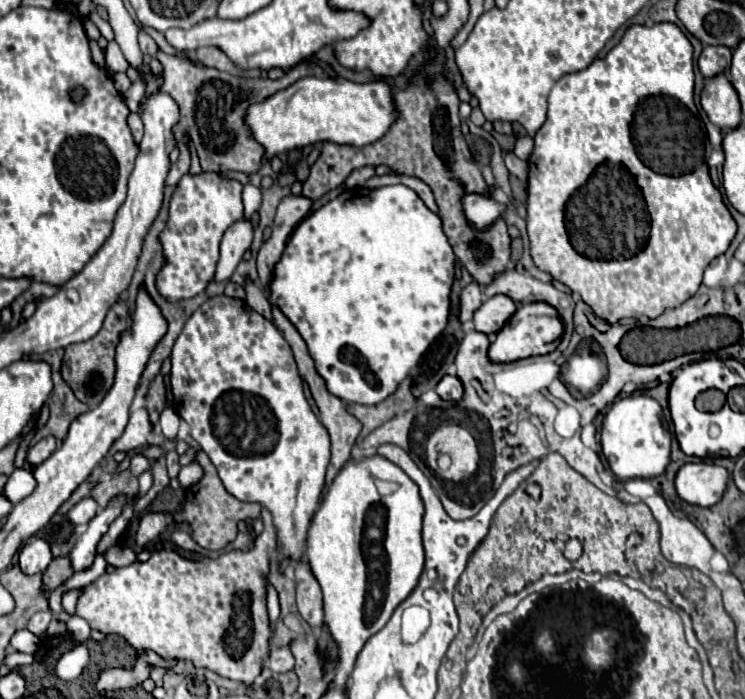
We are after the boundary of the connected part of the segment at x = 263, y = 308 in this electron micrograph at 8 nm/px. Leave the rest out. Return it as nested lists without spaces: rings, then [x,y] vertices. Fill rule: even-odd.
[[[246,278],[244,290],[246,290],[246,304],[252,306],[258,314],[264,314],[264,318],[272,320],[272,308],[270,308],[270,302],[268,302],[266,294],[262,292],[262,288],[254,286],[254,282],[250,278]]]

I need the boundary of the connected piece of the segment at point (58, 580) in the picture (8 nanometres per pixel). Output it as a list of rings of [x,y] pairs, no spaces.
[[[68,556],[54,558],[52,564],[48,566],[48,570],[44,572],[44,586],[48,586],[48,590],[52,590],[52,588],[60,586],[72,574],[74,572],[72,572],[72,566],[68,566]]]

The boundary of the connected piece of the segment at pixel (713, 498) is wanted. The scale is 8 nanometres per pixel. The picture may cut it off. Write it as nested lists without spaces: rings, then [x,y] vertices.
[[[706,462],[684,464],[676,474],[676,492],[682,500],[696,506],[714,506],[728,482],[726,468]]]

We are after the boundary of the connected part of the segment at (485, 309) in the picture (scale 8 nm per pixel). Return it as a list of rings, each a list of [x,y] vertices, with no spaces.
[[[498,294],[488,298],[474,314],[474,328],[482,334],[492,334],[498,332],[508,320],[510,316],[516,312],[516,304],[512,302],[512,298]]]

